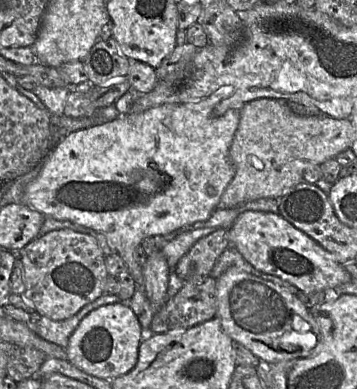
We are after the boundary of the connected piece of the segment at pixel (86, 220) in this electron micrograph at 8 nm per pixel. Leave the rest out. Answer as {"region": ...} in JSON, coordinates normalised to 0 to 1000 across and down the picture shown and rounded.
{"region":[[[641,221],[619,224],[591,247],[552,262],[462,267],[395,290],[356,290],[308,314],[196,342],[148,378],[146,391],[137,393],[137,401],[118,422],[118,434],[106,452],[73,481],[62,522],[118,548],[126,558],[188,566],[289,602],[350,671],[356,692],[381,728],[381,743],[387,735],[401,735],[401,681],[375,663],[381,635],[409,609],[465,604],[513,581],[580,568],[613,532],[625,496],[655,458],[658,432],[644,409],[641,386],[669,321],[672,280],[644,280],[619,298],[597,293],[599,275],[627,249],[641,247],[647,226]]]}

